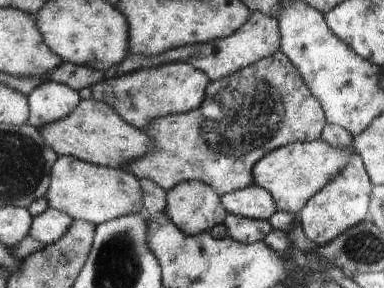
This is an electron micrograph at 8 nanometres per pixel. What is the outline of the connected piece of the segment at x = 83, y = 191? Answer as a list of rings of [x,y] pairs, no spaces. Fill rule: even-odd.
[[[60,156],[52,173],[52,186],[47,199],[52,207],[69,213],[73,219],[85,220],[95,225],[113,219],[135,215],[144,209],[142,179],[125,168],[95,165],[74,157]]]

